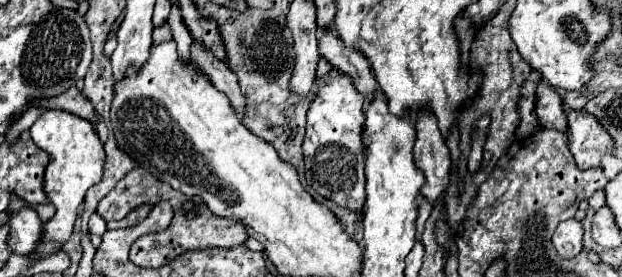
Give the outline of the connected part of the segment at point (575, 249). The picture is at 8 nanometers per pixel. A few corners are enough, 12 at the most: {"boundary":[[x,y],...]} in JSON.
{"boundary":[[575,219],[557,225],[551,241],[563,259],[581,253],[583,227]]}

